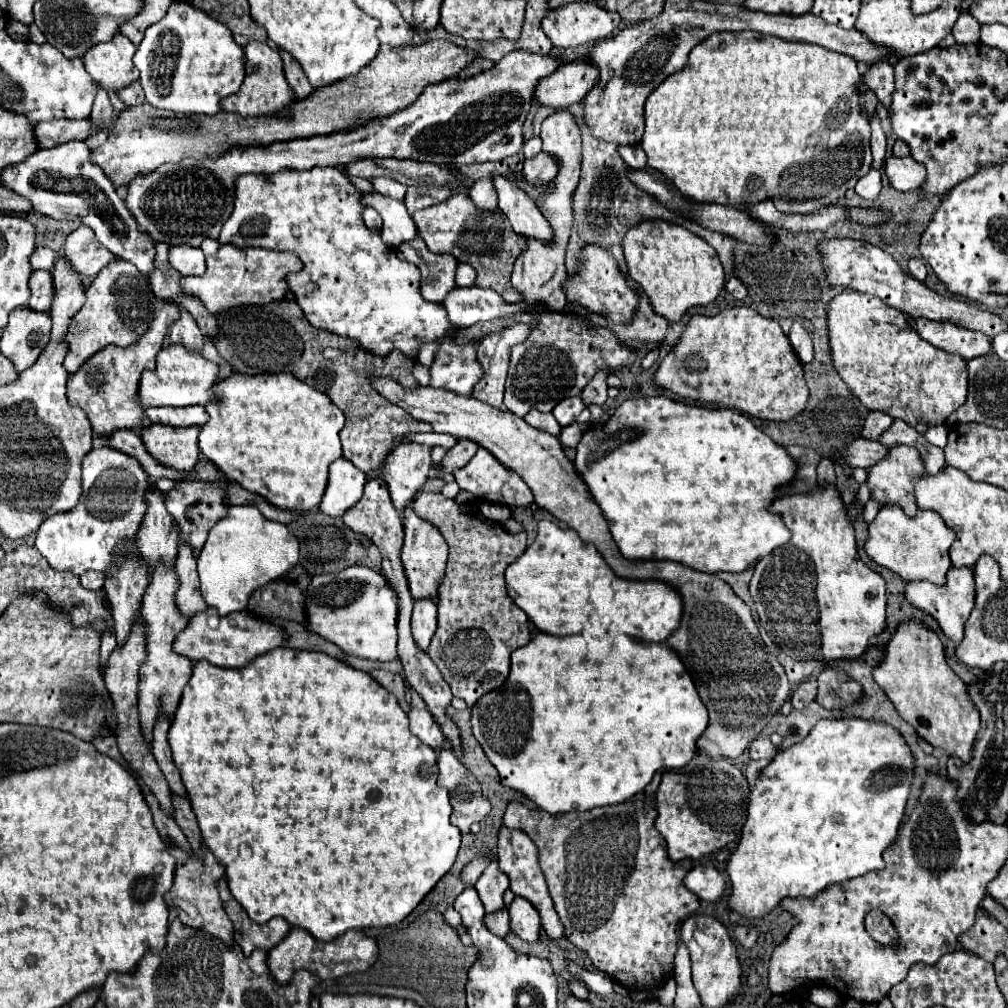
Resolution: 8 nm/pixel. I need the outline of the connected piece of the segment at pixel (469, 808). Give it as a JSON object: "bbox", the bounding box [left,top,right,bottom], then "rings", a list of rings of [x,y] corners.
{"bbox":[438,749,490,833],"rings":[[[452,749],[440,751],[438,769],[438,781],[448,789],[450,803],[454,807],[450,821],[462,833],[470,833],[470,825],[482,821],[490,813],[490,803],[482,797],[476,777],[458,761]]]}

